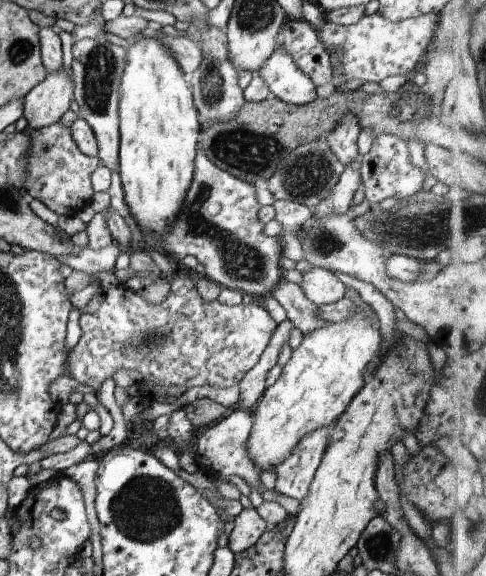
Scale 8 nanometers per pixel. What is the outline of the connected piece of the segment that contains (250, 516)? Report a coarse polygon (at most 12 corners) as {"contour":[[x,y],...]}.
{"contour":[[242,509],[223,543],[234,555],[254,545],[268,524]]}

